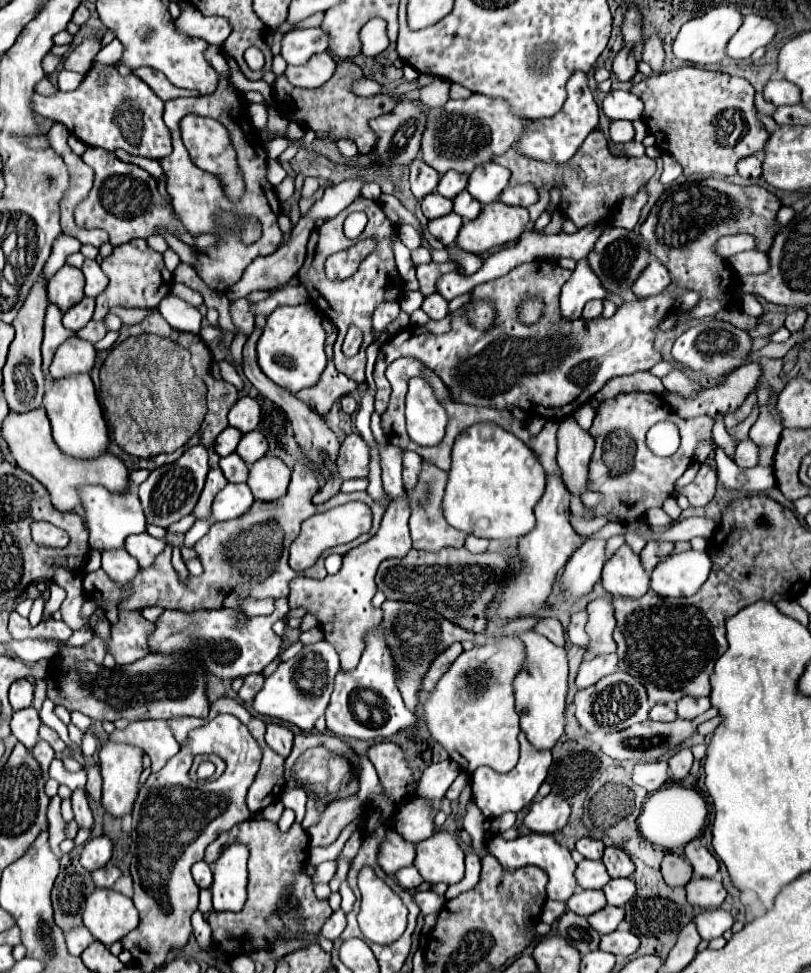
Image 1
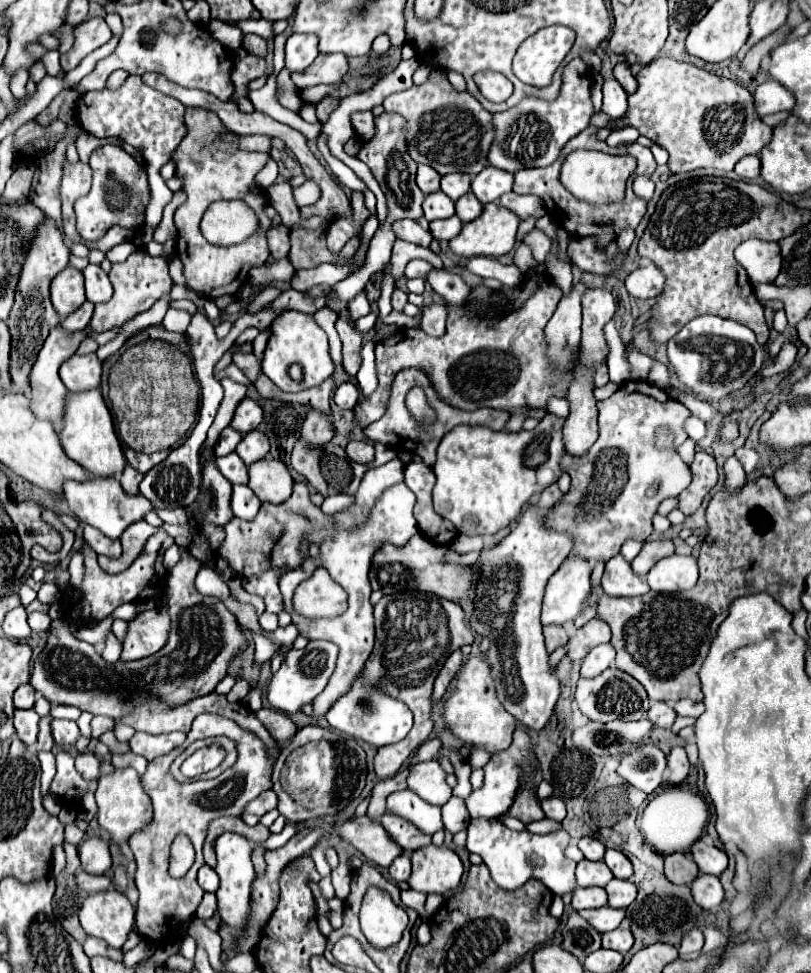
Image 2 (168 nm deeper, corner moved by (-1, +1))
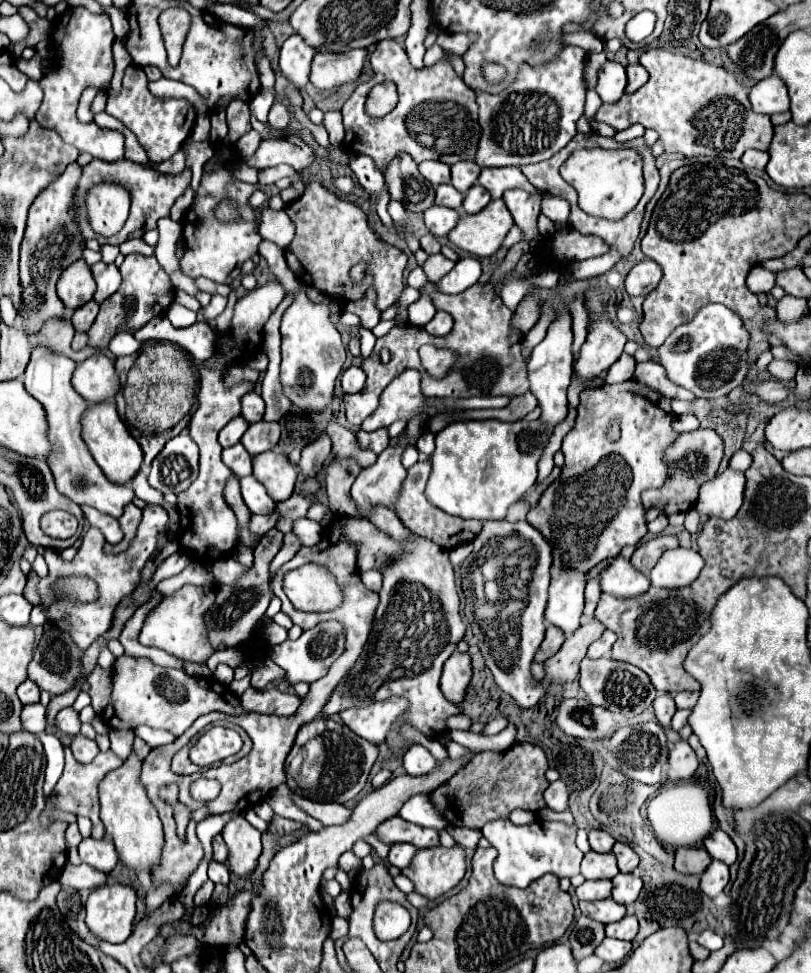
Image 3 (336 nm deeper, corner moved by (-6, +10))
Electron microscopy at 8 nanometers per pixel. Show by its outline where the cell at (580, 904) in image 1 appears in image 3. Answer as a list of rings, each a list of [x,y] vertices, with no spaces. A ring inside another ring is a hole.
[[[586,880],[584,884],[580,884],[576,888],[576,896],[578,896],[578,900],[594,902],[594,900],[608,898],[610,890],[612,890],[612,882],[610,880]]]

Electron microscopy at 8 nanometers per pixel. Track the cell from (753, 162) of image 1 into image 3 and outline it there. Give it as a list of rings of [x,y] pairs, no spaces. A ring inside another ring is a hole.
[[[746,150],[742,154],[742,164],[748,168],[756,168],[756,170],[764,170],[768,164],[768,152],[760,152],[760,150]]]

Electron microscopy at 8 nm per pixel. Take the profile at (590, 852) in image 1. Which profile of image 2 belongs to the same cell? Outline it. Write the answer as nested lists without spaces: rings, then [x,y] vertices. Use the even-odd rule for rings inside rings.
[[[583,837],[579,841],[579,849],[583,851],[585,859],[589,859],[589,861],[601,861],[603,853],[605,853],[605,845],[601,841],[597,841],[595,837]]]

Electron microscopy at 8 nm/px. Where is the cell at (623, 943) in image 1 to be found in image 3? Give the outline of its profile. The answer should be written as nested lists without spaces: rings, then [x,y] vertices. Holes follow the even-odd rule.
[[[626,914],[622,920],[612,922],[606,926],[606,936],[608,938],[618,938],[618,940],[634,940],[638,934],[638,920],[634,914]]]

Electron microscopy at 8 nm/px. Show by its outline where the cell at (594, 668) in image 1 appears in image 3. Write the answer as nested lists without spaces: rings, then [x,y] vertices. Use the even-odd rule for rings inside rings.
[[[606,630],[590,648],[588,648],[588,658],[602,658],[602,656],[610,656],[612,644],[616,642],[614,632]]]

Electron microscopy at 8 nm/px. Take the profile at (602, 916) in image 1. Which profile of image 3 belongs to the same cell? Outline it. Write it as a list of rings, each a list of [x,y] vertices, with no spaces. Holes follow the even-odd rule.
[[[606,898],[600,902],[598,900],[596,902],[580,902],[580,910],[584,916],[590,916],[592,920],[596,920],[600,924],[618,922],[626,914],[626,906],[616,904],[612,898]]]

